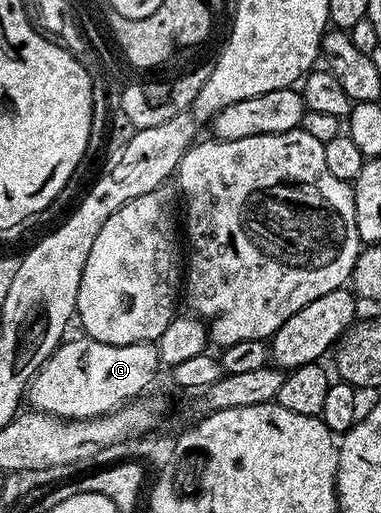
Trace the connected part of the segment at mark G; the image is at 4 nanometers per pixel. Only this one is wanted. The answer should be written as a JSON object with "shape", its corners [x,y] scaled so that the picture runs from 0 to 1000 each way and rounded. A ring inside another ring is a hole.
{"shape":[[[189,659],[173,661],[147,682],[134,690],[134,698],[123,698],[123,706],[108,719],[100,721],[94,733],[87,735],[73,758],[71,758],[71,780],[76,780],[89,797],[100,803],[129,803],[139,811],[160,811],[171,819],[236,819],[252,811],[278,811],[283,803],[297,803],[304,795],[318,793],[320,788],[367,774],[370,764],[402,739],[412,733],[412,723],[428,717],[423,700],[417,698],[417,682],[412,680],[409,669],[378,663],[375,667],[354,667],[352,671],[273,671],[257,663],[239,663],[231,659],[210,659],[213,663],[189,663]]]}

